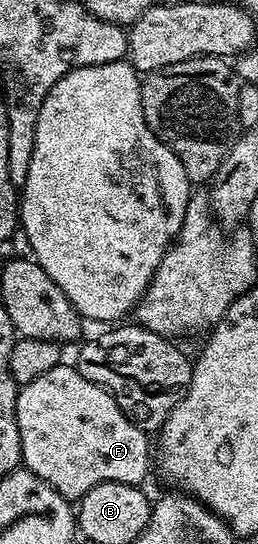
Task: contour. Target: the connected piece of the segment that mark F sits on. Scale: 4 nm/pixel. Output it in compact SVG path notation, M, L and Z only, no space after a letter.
M71 363L54 365L46 374L27 381L16 394L16 417L22 450L23 467L33 472L42 482L48 483L69 502L94 490L102 482L122 482L143 485L148 476L149 433L139 428L118 406L118 402L104 388L82 378Z

